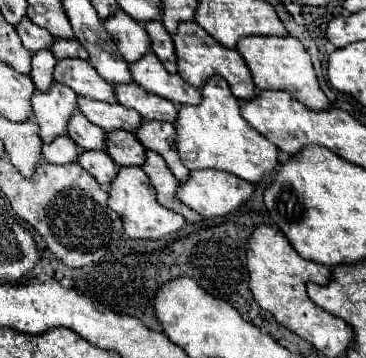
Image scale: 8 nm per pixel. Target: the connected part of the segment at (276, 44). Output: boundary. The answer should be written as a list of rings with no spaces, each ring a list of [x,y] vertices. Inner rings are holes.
[[[244,36],[238,40],[236,48],[242,54],[246,66],[250,68],[252,80],[258,90],[288,90],[302,104],[306,104],[312,110],[324,110],[330,106],[330,102],[326,100],[326,94],[322,92],[322,88],[316,80],[312,60],[298,38],[292,38],[292,36]]]

